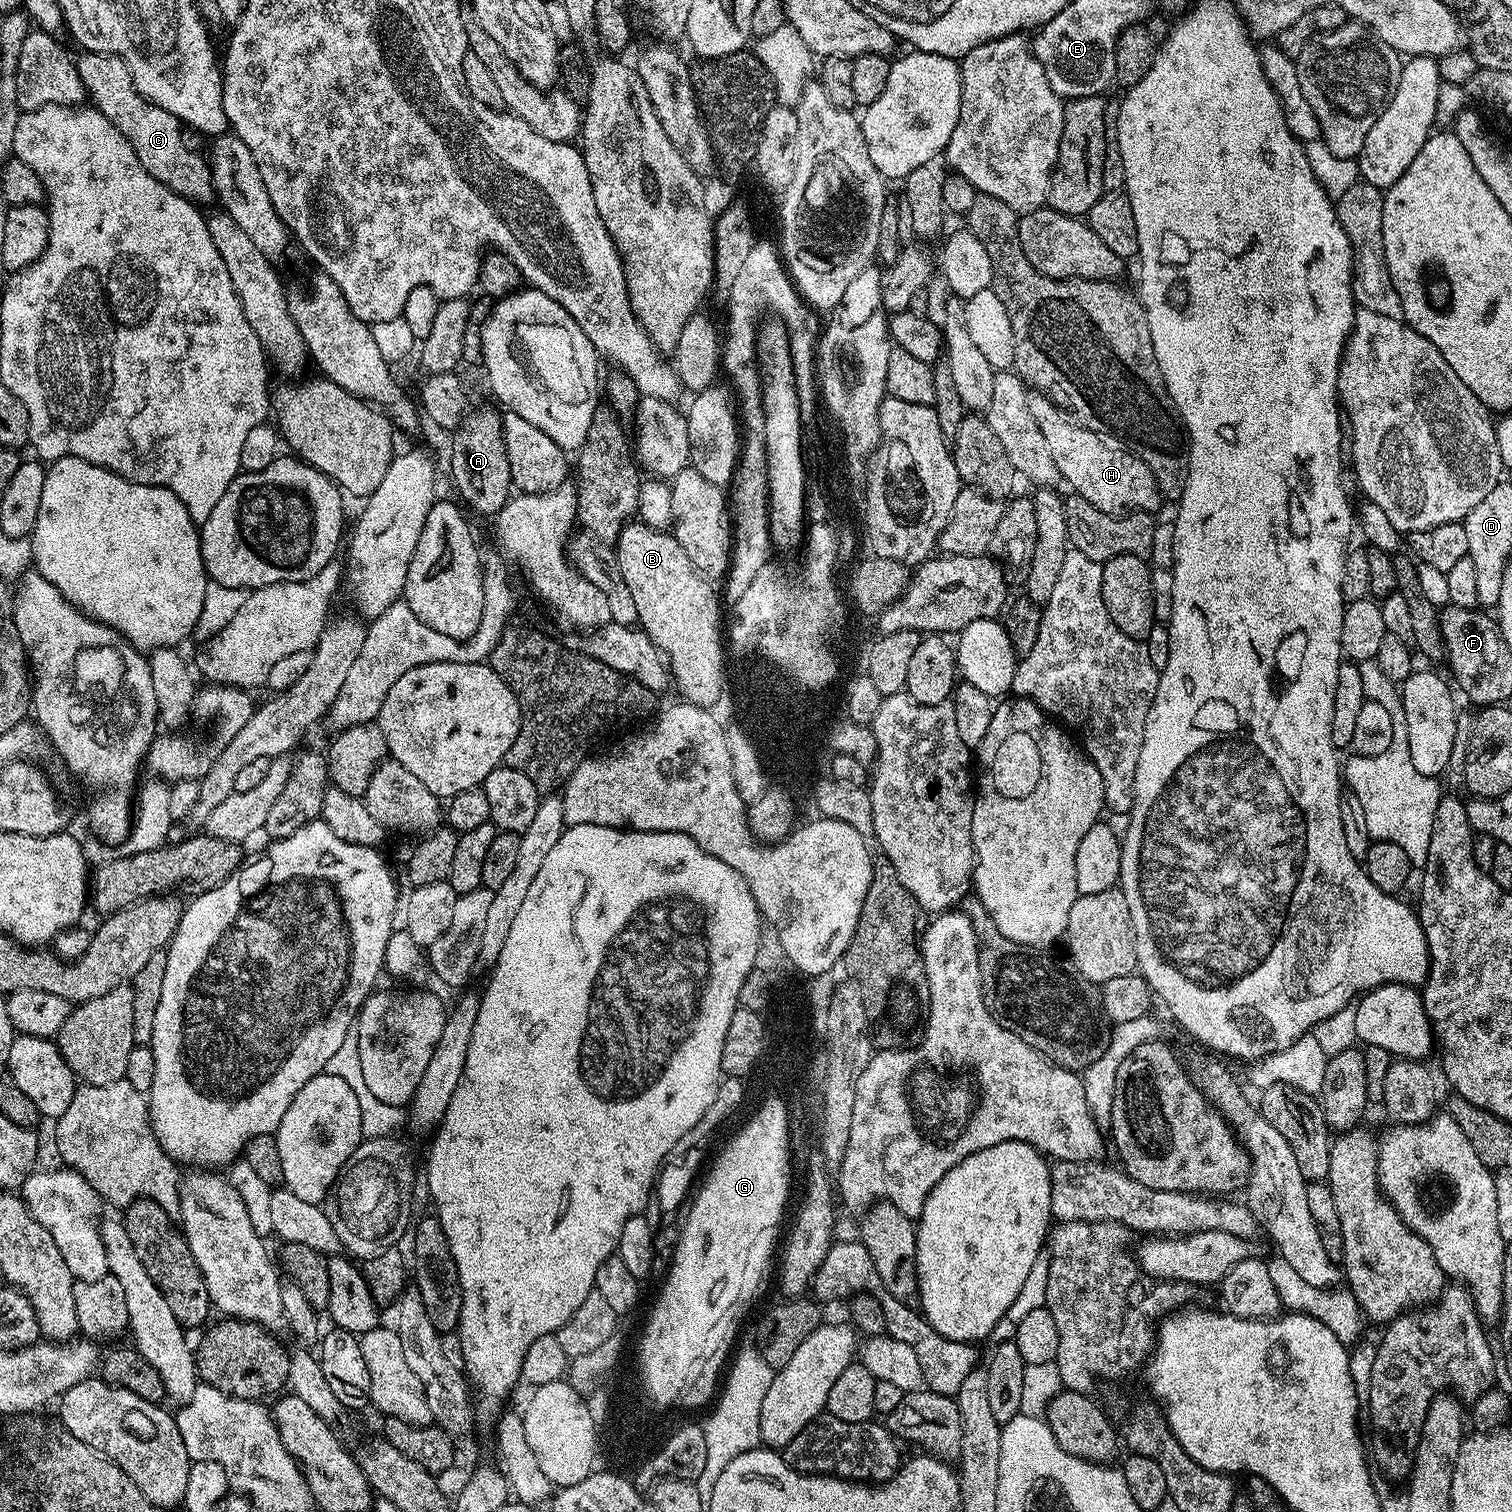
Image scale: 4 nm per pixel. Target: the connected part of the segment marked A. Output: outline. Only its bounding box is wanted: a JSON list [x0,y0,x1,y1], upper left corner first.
[451,407,514,518]

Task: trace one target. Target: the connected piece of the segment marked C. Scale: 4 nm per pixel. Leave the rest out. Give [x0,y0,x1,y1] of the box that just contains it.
[75,51,212,202]

